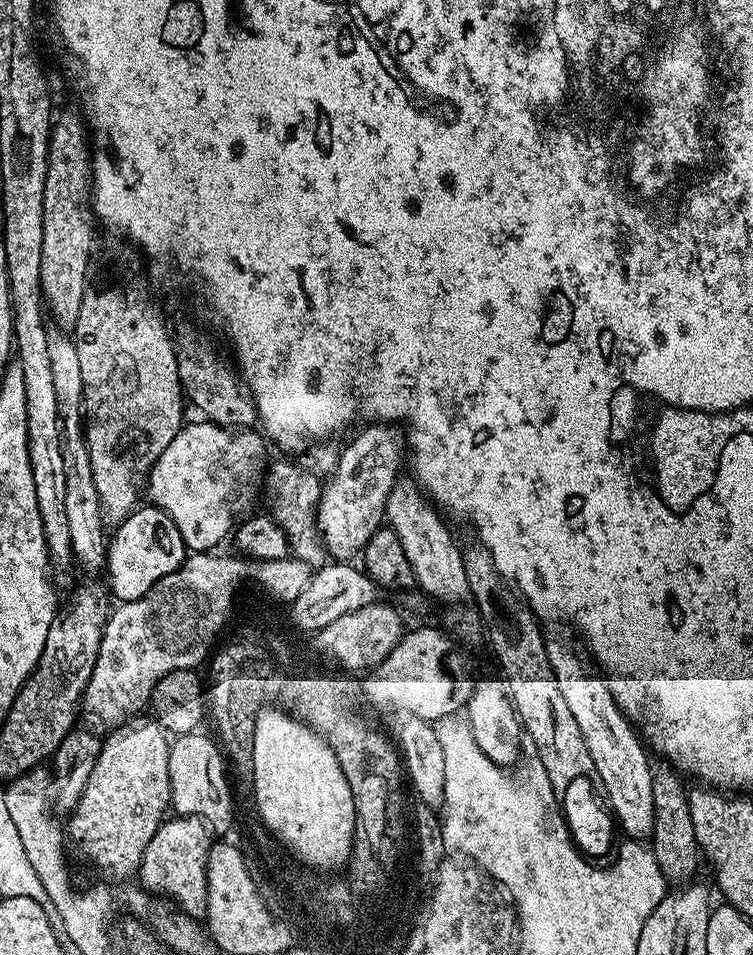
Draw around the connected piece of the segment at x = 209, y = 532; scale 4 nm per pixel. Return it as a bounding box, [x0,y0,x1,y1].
[146,423,266,552]

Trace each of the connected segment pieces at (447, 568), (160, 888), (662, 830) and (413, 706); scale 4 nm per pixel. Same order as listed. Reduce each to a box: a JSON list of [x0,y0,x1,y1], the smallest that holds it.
[[385,479,472,605],[137,816,212,919],[650,766,700,886],[362,628,474,722]]

